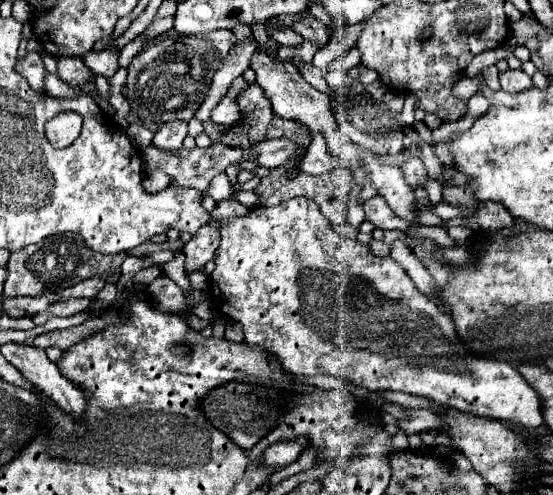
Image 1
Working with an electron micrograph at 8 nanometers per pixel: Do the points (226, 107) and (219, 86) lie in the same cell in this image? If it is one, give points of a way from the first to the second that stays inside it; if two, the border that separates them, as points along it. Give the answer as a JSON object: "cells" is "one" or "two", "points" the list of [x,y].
{"cells":"two","points":[[210,119],[211,112],[226,96],[231,84],[239,76],[243,75]]}

